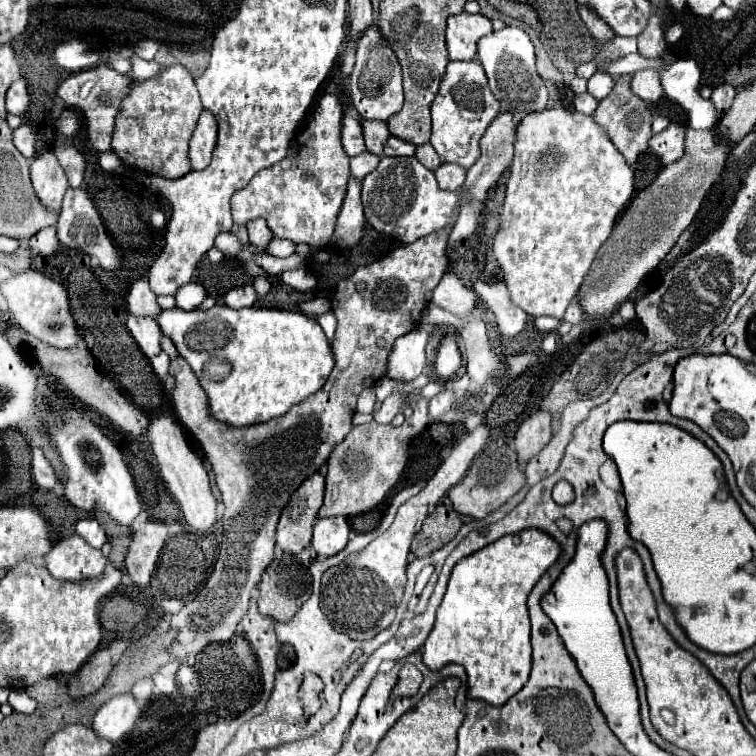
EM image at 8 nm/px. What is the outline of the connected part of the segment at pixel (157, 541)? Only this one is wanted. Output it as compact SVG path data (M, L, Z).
M148 519L142 527L134 531L126 553L126 569L136 587L144 589L148 585L166 537L168 537L168 525L152 519Z

